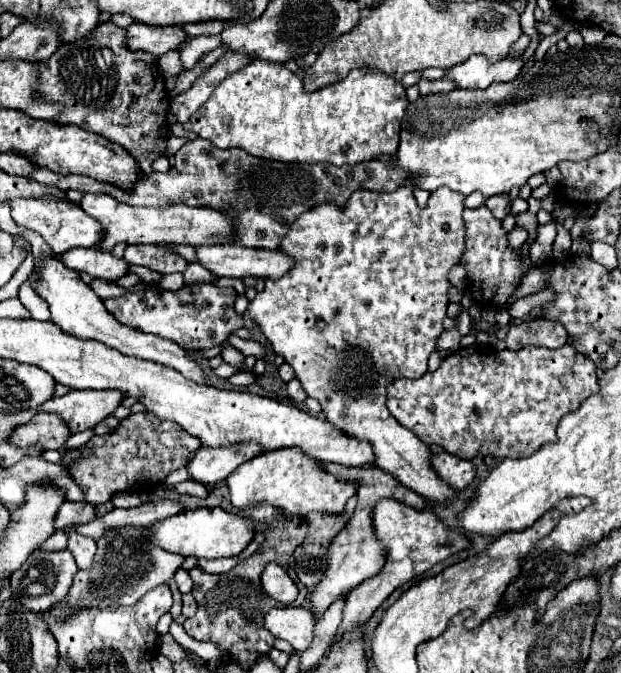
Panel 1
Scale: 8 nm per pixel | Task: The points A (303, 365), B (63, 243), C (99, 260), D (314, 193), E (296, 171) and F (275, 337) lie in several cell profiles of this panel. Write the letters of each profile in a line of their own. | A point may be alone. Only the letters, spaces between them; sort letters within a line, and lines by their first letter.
A F
B
C
D E

